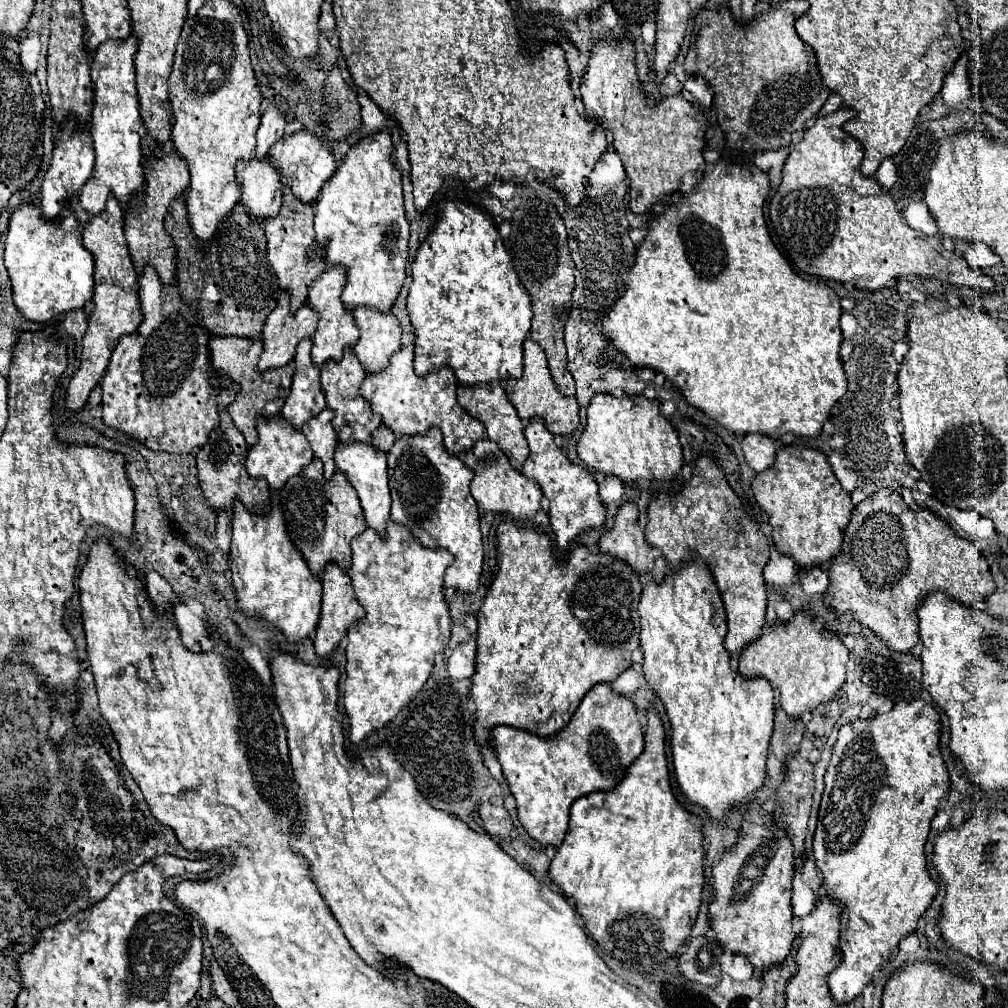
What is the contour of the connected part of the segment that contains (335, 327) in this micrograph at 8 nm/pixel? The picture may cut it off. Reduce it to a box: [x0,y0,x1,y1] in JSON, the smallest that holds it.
[308,265,360,367]

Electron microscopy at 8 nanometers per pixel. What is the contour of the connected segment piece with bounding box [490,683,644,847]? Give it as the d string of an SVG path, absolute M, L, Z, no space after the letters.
M608 683L592 687L568 725L552 737L538 737L510 725L496 725L490 733L502 773L516 799L518 819L544 847L562 843L570 805L578 797L612 789L644 749L642 723L634 703L626 695L614 693Z

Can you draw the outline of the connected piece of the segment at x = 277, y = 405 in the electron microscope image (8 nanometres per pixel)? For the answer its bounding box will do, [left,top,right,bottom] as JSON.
[210,335,294,447]

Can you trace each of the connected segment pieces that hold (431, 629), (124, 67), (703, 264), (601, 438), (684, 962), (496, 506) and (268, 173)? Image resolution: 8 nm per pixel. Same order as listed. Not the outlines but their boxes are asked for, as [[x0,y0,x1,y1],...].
[[344,519,453,745],[80,33,144,215],[602,157,846,439],[576,393,684,489],[680,931,724,987],[464,437,544,519],[236,157,282,219]]

